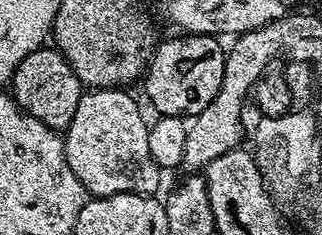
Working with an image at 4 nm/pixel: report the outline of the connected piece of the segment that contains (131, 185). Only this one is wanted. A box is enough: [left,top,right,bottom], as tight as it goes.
[63,87,162,196]

